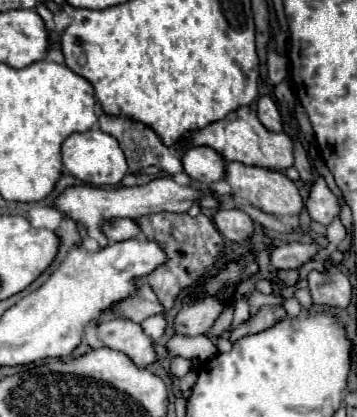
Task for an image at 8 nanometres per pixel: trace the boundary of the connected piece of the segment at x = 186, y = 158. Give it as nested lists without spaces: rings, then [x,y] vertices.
[[[188,147],[186,153],[182,155],[182,165],[184,171],[194,179],[200,181],[204,185],[210,185],[214,181],[224,179],[226,171],[226,163],[222,159],[222,155],[218,151],[214,151],[212,147]]]

